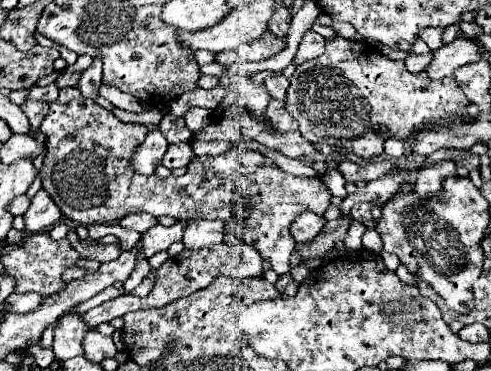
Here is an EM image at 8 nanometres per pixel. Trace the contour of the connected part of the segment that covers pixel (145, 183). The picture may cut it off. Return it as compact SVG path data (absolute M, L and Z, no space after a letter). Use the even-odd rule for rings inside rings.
M61 89L57 101L49 103L51 111L41 123L41 131L47 135L47 155L43 159L43 167L39 169L39 177L43 181L43 189L51 195L51 199L61 209L63 217L79 223L115 223L129 213L151 213L171 215L179 221L187 219L219 219L225 225L223 243L247 243L255 247L265 261L271 263L271 269L279 275L289 273L289 255L295 249L289 227L301 211L313 211L323 215L329 207L331 193L319 177L295 177L281 171L269 157L251 149L229 149L217 157L195 157L189 165L189 171L181 177L171 175L169 179L161 179L159 175L142 175L130 167L131 157L137 147L145 140L147 129L139 123L123 123L111 111L97 105L93 99L83 97L77 89Z

